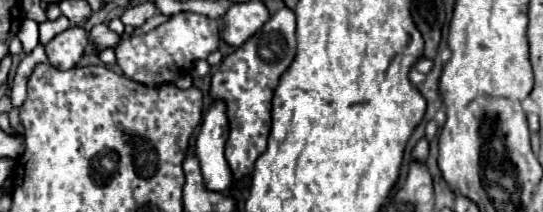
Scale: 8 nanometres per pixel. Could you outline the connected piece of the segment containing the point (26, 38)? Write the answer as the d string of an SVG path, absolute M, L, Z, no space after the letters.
M25 20L17 36L19 36L21 44L23 44L23 52L25 52L25 54L31 54L33 46L37 46L37 42L39 42L39 30L37 30L37 22L35 22L35 20Z

